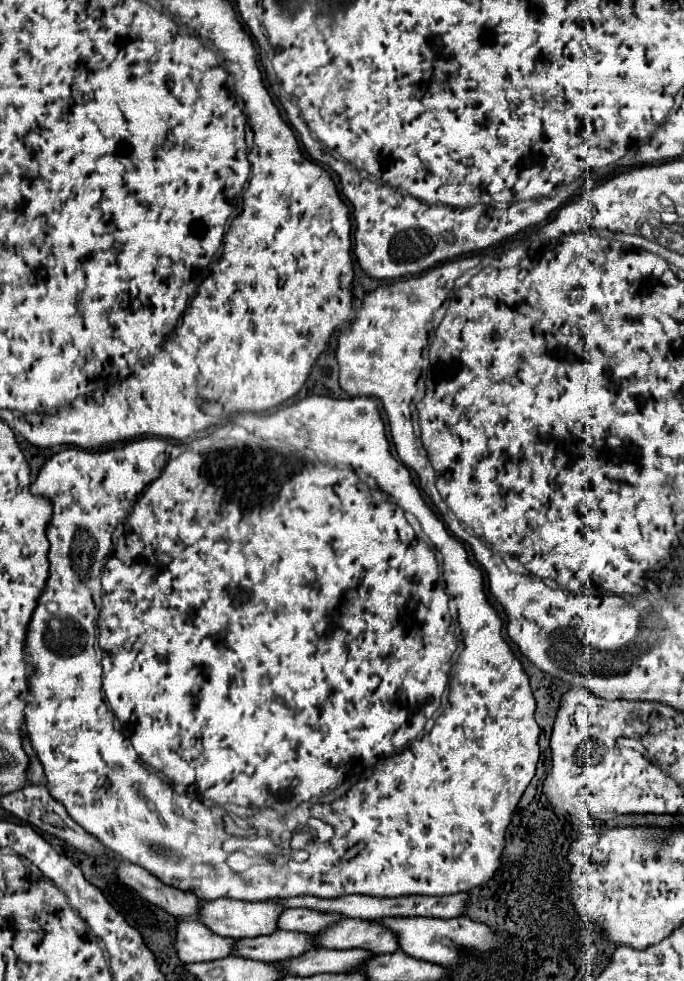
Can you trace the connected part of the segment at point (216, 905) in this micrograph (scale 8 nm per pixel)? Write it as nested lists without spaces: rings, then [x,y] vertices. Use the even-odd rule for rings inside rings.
[[[222,898],[222,900],[212,900],[206,902],[206,906],[202,906],[200,912],[200,920],[212,930],[218,932],[220,936],[228,936],[228,938],[254,938],[254,936],[262,936],[262,934],[272,934],[278,930],[278,918],[284,912],[284,906],[272,900],[264,900],[264,902],[242,902],[242,900],[230,900],[230,898]]]

